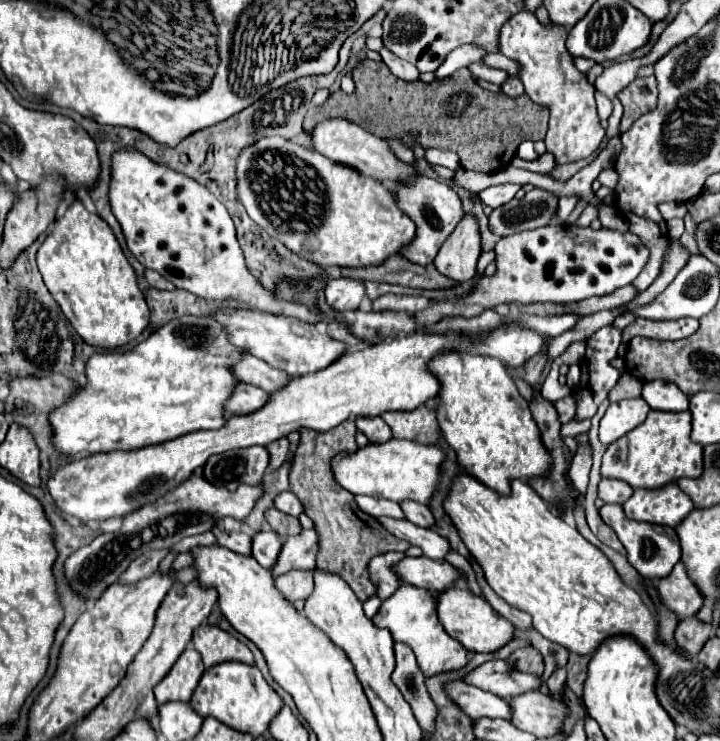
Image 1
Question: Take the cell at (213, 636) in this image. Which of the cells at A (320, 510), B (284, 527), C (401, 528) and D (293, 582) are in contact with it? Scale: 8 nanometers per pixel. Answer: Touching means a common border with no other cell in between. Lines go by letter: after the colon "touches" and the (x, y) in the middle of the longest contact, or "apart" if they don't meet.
A: apart
B: apart
C: apart
D: apart

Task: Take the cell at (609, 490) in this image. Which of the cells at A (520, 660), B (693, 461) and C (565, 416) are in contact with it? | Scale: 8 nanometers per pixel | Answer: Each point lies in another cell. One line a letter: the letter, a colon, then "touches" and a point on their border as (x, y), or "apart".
A: apart
B: touches (620, 479)
C: apart

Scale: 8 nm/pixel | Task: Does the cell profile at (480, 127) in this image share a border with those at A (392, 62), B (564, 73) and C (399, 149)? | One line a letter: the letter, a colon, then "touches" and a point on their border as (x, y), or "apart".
A: touches (397, 76)
B: touches (542, 106)
C: touches (399, 141)

